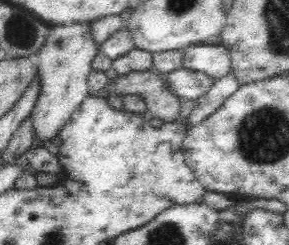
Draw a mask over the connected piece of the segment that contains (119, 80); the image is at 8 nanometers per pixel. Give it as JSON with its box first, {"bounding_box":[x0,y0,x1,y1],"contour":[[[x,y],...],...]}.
{"bounding_box":[95,69,181,122],"contour":[[[154,69],[119,75],[109,81],[107,87],[95,96],[104,97],[107,93],[138,95],[143,99],[145,109],[151,112],[152,117],[158,117],[164,122],[173,122],[181,109],[180,97],[171,92],[171,86],[163,78],[163,73]]]}

